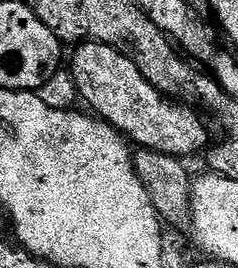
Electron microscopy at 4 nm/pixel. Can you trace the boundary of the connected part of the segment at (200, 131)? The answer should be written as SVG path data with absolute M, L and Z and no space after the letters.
M98 40L81 42L74 48L77 49L73 52L71 71L75 78L78 97L84 103L86 100L100 119L116 132L120 132L138 149L186 158L185 156L193 156L196 152L204 153L210 147L211 139L209 140L209 128L205 125L206 117L196 108L191 108L188 104L179 104L165 97L159 90L155 90L155 86L151 86L151 82L147 82L147 78L139 74L139 66L135 66L135 62L131 62L131 58L127 58L119 49L100 44Z

